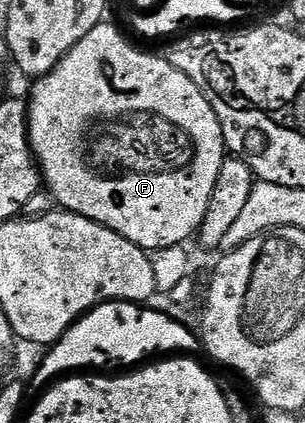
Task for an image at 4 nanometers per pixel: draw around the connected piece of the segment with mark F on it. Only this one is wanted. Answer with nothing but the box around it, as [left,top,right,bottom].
[27,22,225,252]

